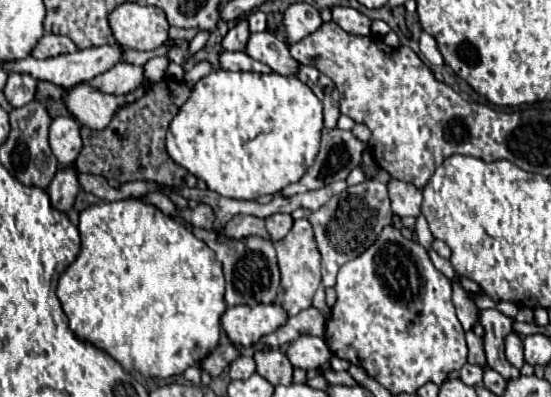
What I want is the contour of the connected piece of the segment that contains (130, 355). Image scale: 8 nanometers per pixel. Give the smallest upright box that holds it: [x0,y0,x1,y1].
[58,199,226,377]

